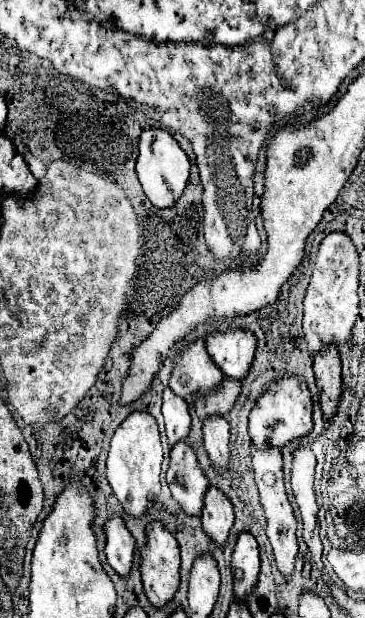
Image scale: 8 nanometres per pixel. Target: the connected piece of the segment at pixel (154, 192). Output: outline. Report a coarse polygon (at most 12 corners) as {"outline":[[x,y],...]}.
{"outline":[[160,128],[140,136],[136,172],[156,208],[184,194],[190,162]]}

